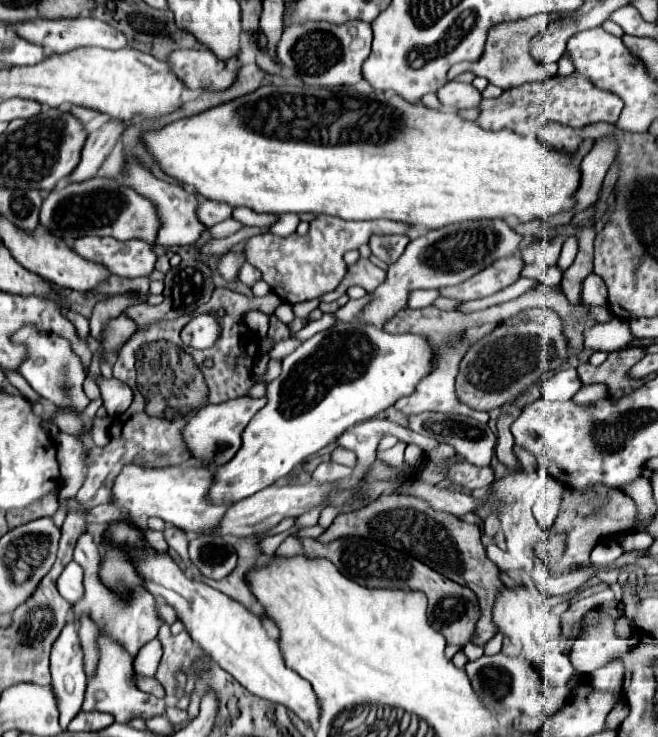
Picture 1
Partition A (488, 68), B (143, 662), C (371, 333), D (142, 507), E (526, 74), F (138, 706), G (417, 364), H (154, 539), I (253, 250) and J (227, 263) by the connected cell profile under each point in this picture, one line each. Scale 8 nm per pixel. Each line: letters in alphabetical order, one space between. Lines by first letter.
A E
B
C G
D
F
H
I
J

